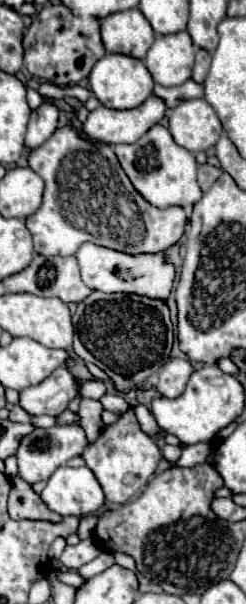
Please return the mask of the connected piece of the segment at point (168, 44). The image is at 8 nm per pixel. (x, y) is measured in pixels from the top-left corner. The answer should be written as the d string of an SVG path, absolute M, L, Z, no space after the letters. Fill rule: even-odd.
M187 32L157 36L145 56L145 66L161 86L179 86L191 78L195 46Z

